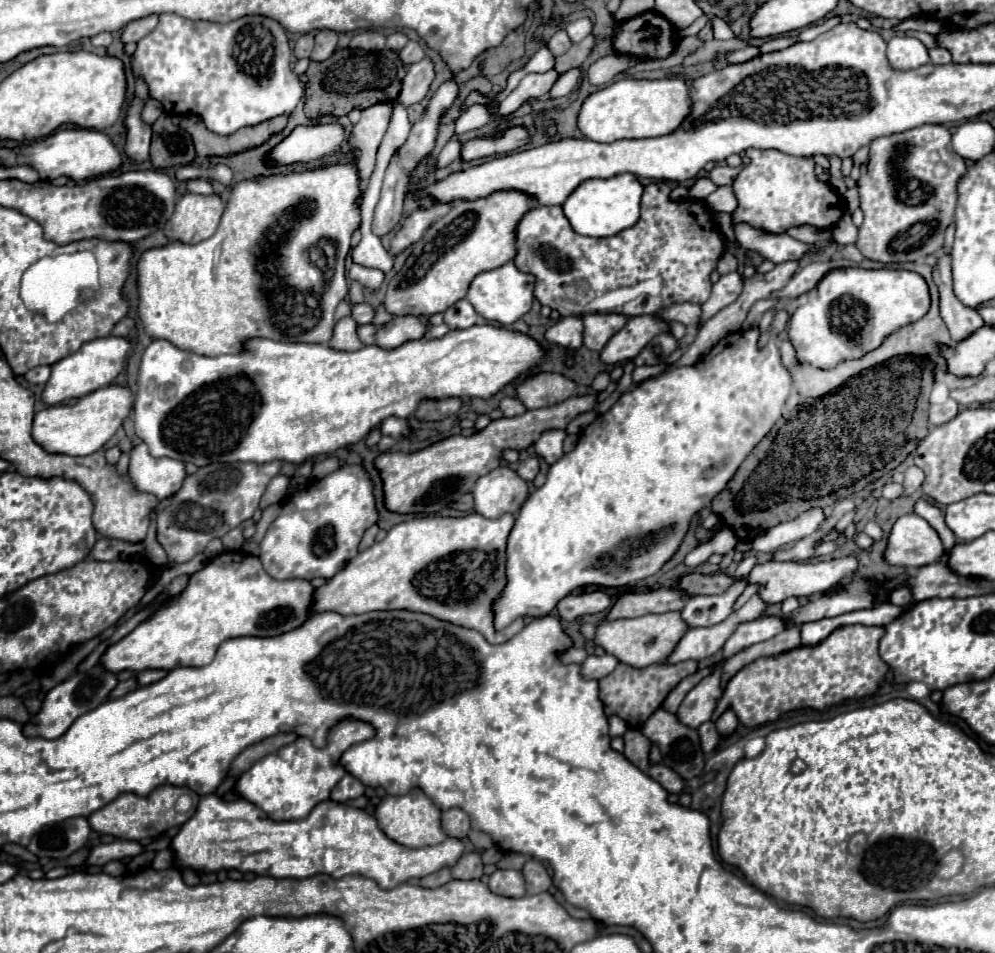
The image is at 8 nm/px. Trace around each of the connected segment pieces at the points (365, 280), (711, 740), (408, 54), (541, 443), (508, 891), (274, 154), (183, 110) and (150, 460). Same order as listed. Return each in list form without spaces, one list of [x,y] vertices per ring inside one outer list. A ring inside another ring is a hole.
[[[353,265],[349,269],[349,279],[353,281],[359,281],[365,289],[379,289],[383,285],[383,279],[385,279],[385,273],[379,271],[379,269],[373,269],[373,267],[363,267],[363,265]]]
[[[711,721],[703,723],[703,725],[697,729],[697,733],[699,733],[699,737],[701,737],[701,749],[703,749],[705,753],[711,753],[711,751],[717,747],[717,743],[721,741],[721,735],[717,733],[717,729],[715,729],[715,725],[713,725]]]
[[[409,41],[401,51],[399,51],[399,59],[405,63],[405,65],[411,65],[411,63],[417,63],[425,57],[421,45],[417,41]]]
[[[563,429],[543,431],[539,441],[535,443],[537,455],[543,457],[549,465],[553,465],[555,461],[559,461],[563,457],[563,439],[565,437],[567,437],[567,433]]]
[[[497,869],[489,877],[489,889],[497,895],[505,897],[523,897],[525,895],[525,881],[521,871],[501,871]]]
[[[339,123],[295,127],[293,133],[269,153],[269,161],[277,165],[313,163],[325,155],[335,153],[345,139],[347,135]]]
[[[161,15],[159,25],[151,35],[143,37],[137,43],[137,49],[131,57],[131,67],[135,75],[141,75],[153,99],[163,105],[167,115],[199,115],[209,131],[215,135],[231,135],[241,127],[259,125],[267,119],[279,115],[291,115],[299,99],[305,93],[303,83],[291,71],[291,47],[285,35],[285,29],[263,15],[247,15],[231,23],[209,23],[209,21],[191,21],[181,15]]]
[[[139,443],[139,445],[133,447],[131,453],[129,453],[129,481],[133,483],[133,487],[135,487],[137,491],[149,493],[149,495],[153,495],[153,497],[159,499],[159,501],[165,499],[165,497],[175,495],[175,491],[181,489],[185,475],[187,475],[187,473],[185,473],[183,461],[167,459],[167,457],[155,459],[155,457],[149,453],[149,449],[147,449],[145,443]]]

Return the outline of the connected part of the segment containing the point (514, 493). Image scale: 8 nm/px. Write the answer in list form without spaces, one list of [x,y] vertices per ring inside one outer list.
[[[501,465],[491,473],[479,477],[473,487],[475,511],[489,519],[503,515],[503,511],[517,513],[527,495],[527,483],[507,465]]]

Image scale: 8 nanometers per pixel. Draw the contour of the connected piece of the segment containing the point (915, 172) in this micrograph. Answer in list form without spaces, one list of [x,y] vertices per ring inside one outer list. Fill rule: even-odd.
[[[921,125],[897,135],[889,137],[877,137],[869,145],[869,159],[861,165],[861,177],[857,181],[859,199],[861,199],[861,211],[865,213],[863,223],[859,225],[857,235],[857,249],[861,255],[869,261],[879,263],[909,263],[917,259],[925,259],[931,253],[941,251],[945,229],[953,221],[955,213],[955,183],[959,181],[959,175],[967,169],[965,159],[951,151],[951,133],[945,125]],[[915,225],[927,225],[929,233],[925,237],[919,237],[919,243],[895,243],[895,237],[911,231]]]

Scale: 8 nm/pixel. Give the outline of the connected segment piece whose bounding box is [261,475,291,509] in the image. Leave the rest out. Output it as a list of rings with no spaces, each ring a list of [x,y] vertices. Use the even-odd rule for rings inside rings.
[[[277,475],[277,477],[273,477],[271,483],[267,485],[267,491],[265,491],[263,499],[261,499],[261,509],[269,507],[269,505],[273,505],[273,503],[281,503],[281,501],[285,499],[285,495],[287,495],[289,481],[291,481],[291,477],[287,477],[287,475]]]

